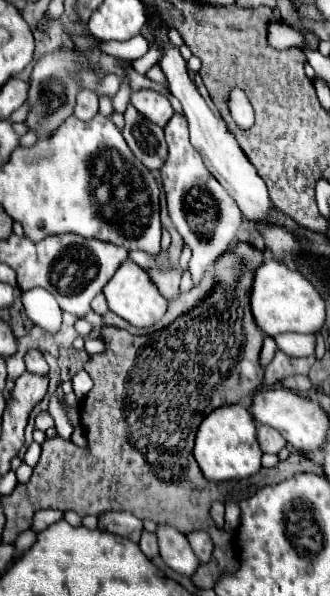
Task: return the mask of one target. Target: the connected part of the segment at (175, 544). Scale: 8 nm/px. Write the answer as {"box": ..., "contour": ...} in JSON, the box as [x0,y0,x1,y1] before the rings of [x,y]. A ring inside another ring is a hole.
{"box":[158,526,200,578],"contour":[[[158,526],[158,544],[160,544],[162,560],[174,572],[190,578],[194,574],[194,570],[200,566],[188,540],[172,526]]]}

